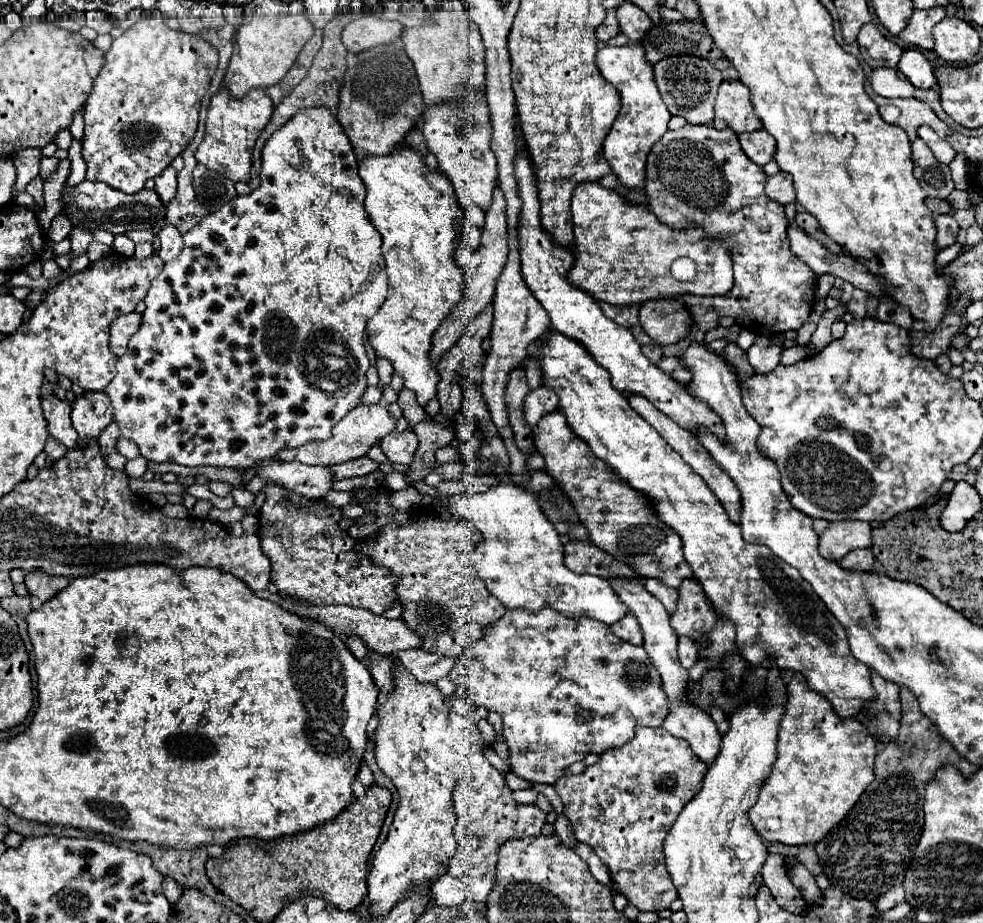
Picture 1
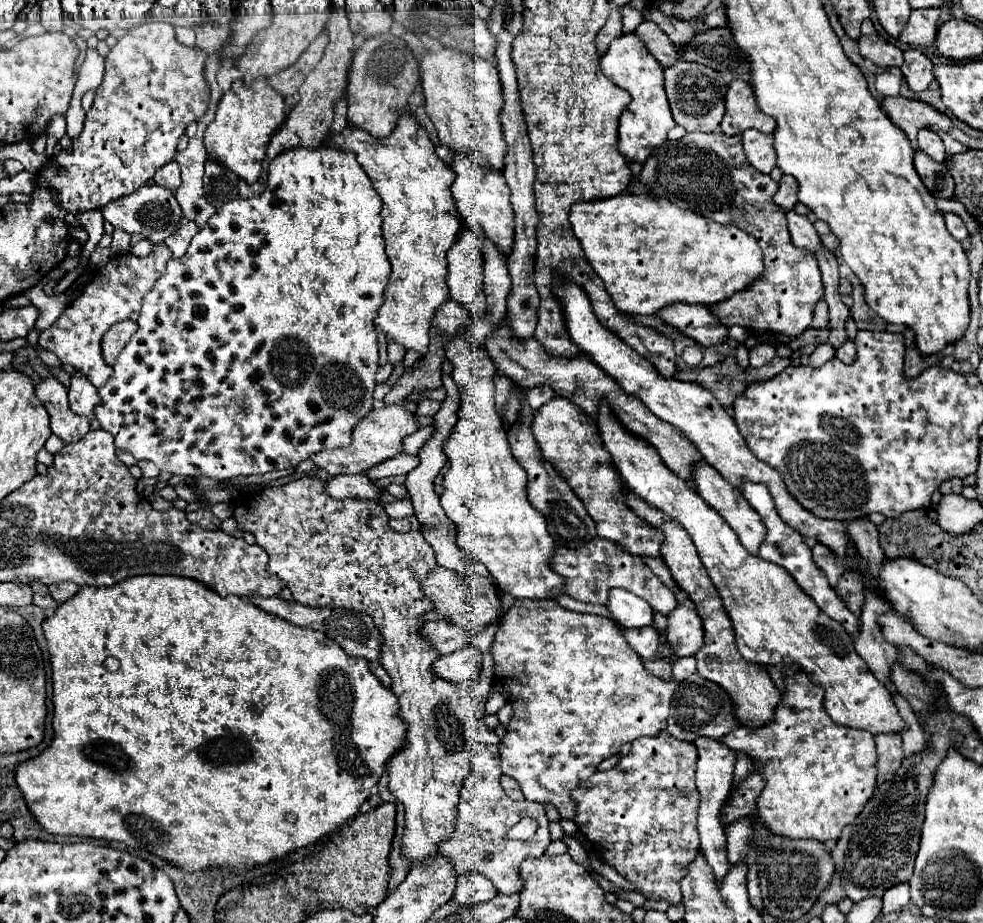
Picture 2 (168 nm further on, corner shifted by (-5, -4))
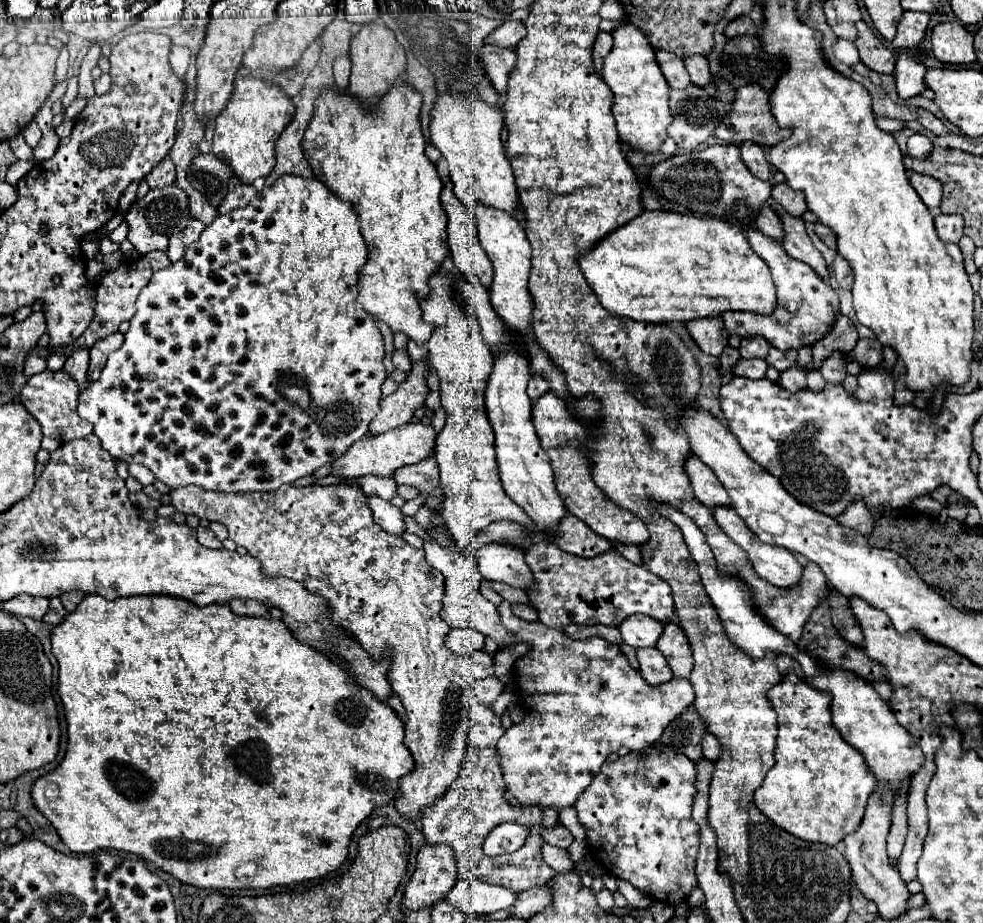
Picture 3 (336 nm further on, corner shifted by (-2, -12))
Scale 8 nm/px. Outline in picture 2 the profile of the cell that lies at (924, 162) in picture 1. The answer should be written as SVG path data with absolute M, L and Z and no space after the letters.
M920 150L914 156L914 166L916 166L918 176L926 184L926 188L932 192L932 196L936 196L936 198L952 198L954 180L952 180L946 166L934 162L928 154L924 154Z

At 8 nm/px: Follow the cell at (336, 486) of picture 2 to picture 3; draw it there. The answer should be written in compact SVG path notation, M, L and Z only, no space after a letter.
M369 496L367 498L367 506L373 510L373 518L375 522L387 530L389 534L401 534L405 530L405 524L403 524L403 514L397 506L393 506L391 502L387 500L381 500L377 496Z

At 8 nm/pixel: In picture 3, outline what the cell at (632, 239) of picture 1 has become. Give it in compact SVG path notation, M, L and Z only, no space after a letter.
M643 210L637 218L629 220L627 224L619 226L617 230L609 232L603 236L599 242L595 242L585 254L579 254L579 266L597 294L599 302L603 304L605 310L609 310L615 316L625 316L631 320L639 322L649 322L649 324L663 324L663 322L689 322L695 318L711 318L711 316L721 316L725 310L745 310L745 312L761 312L761 314L771 314L775 310L775 286L769 274L767 264L751 250L741 226L721 220L721 218L699 218L699 216L689 216L689 214L679 214L679 212L669 212L669 210Z

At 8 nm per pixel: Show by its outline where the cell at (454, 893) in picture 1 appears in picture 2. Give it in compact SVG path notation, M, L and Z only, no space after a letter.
M470 872L470 874L458 876L454 902L462 904L462 906L478 906L482 902L488 902L496 894L498 894L498 890L494 888L494 884L488 878L484 878L482 874Z

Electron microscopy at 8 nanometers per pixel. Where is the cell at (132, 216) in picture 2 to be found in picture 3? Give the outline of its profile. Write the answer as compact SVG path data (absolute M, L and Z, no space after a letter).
M177 186L149 190L149 194L143 196L143 200L135 200L129 206L129 210L125 214L125 222L129 226L127 240L135 246L135 250L139 254L147 254L151 250L165 250L167 242L169 242L169 236L183 230L187 226L187 222L189 222L187 196Z

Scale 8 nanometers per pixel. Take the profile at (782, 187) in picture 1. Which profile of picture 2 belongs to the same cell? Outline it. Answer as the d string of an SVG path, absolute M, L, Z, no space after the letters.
M782 176L774 202L784 210L792 210L798 204L798 182L792 176Z

